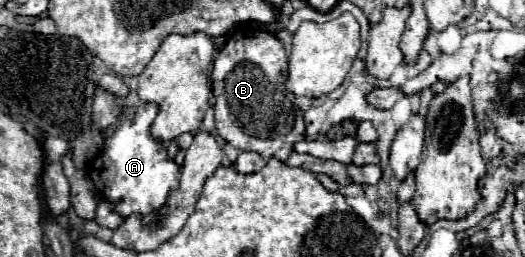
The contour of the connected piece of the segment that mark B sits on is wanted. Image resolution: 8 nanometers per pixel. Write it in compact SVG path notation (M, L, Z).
M249 30L243 38L235 36L227 40L225 48L215 58L211 72L211 88L215 96L215 130L227 144L239 150L253 150L265 160L289 158L289 154L293 152L293 144L303 138L305 122L303 112L295 104L295 94L285 88L283 72L287 72L287 52L275 34L269 34L265 30Z

